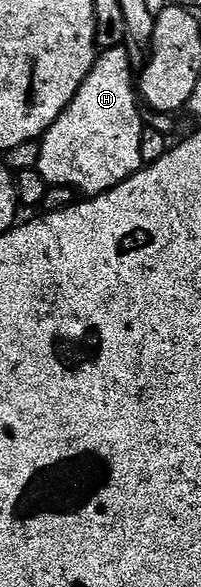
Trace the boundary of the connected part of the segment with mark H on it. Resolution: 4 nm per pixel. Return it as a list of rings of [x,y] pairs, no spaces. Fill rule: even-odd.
[[[119,45],[103,50],[97,56],[90,75],[86,75],[82,87],[78,87],[66,111],[58,115],[55,123],[40,138],[40,154],[35,169],[40,172],[42,179],[46,179],[48,186],[75,189],[77,194],[85,198],[96,197],[118,187],[118,183],[130,179],[144,165],[142,131],[146,127],[146,121],[140,118],[140,109],[142,110],[142,105],[138,100],[137,86],[134,84],[134,66],[128,58],[127,48]]]

